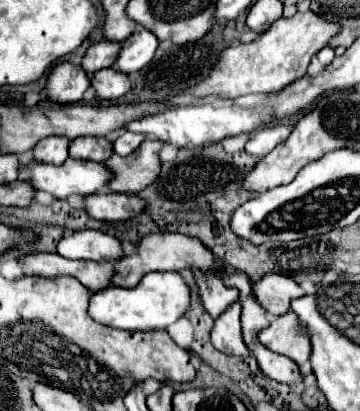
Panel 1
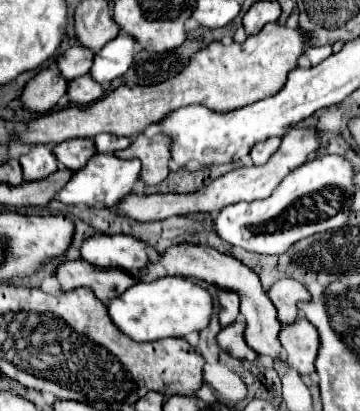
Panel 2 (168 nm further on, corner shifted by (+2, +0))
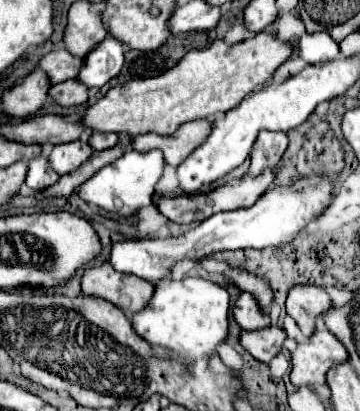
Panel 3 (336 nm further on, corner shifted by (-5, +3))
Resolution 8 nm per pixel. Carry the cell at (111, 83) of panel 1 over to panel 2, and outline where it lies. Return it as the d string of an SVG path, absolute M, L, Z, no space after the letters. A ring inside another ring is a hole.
M85 74L85 76L69 82L67 96L69 96L71 104L91 104L97 98L101 98L103 92L105 90L89 74Z

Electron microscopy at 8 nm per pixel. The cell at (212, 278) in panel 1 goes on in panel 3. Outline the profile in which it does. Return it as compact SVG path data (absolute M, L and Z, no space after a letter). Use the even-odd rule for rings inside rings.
M240 293L240 297L234 303L232 313L234 313L236 323L244 331L252 331L252 329L260 329L260 327L268 327L270 325L270 317L262 315L258 303L254 301L254 297L250 293Z

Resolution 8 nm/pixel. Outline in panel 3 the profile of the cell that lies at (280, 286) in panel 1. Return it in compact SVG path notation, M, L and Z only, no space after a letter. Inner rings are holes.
M294 285L288 291L286 299L286 313L298 323L300 331L310 337L314 331L314 321L318 315L328 311L332 305L330 297L324 293L322 287L316 285Z

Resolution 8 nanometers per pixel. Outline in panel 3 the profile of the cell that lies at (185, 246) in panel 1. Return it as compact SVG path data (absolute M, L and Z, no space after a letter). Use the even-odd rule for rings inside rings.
M228 267L224 271L224 277L232 285L236 285L238 289L252 293L256 303L264 311L264 315L270 315L270 309L272 309L272 303L274 303L274 293L270 289L270 283L264 277L254 275L248 269L244 269L244 267Z

